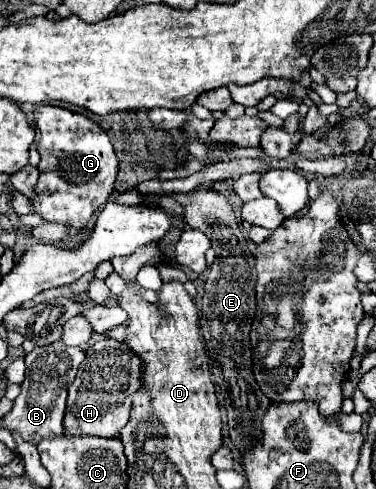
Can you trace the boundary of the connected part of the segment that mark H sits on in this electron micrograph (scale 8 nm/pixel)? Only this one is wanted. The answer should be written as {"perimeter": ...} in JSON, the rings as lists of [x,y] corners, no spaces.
{"perimeter":[[[103,339],[85,351],[85,361],[79,365],[77,377],[69,387],[65,429],[71,435],[97,435],[97,437],[117,437],[129,421],[131,399],[141,387],[143,363],[127,343]]]}

